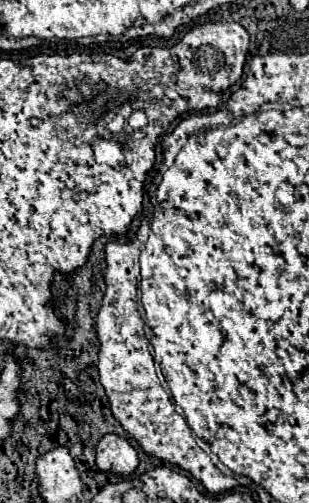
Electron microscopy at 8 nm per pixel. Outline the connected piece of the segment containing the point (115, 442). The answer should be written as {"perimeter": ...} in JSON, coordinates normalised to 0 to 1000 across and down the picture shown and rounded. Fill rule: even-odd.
{"perimeter":[[[346,861],[346,865],[333,865],[333,873],[314,885],[307,920],[314,920],[320,936],[333,936],[333,940],[424,944],[450,924],[450,909],[411,873]]]}

